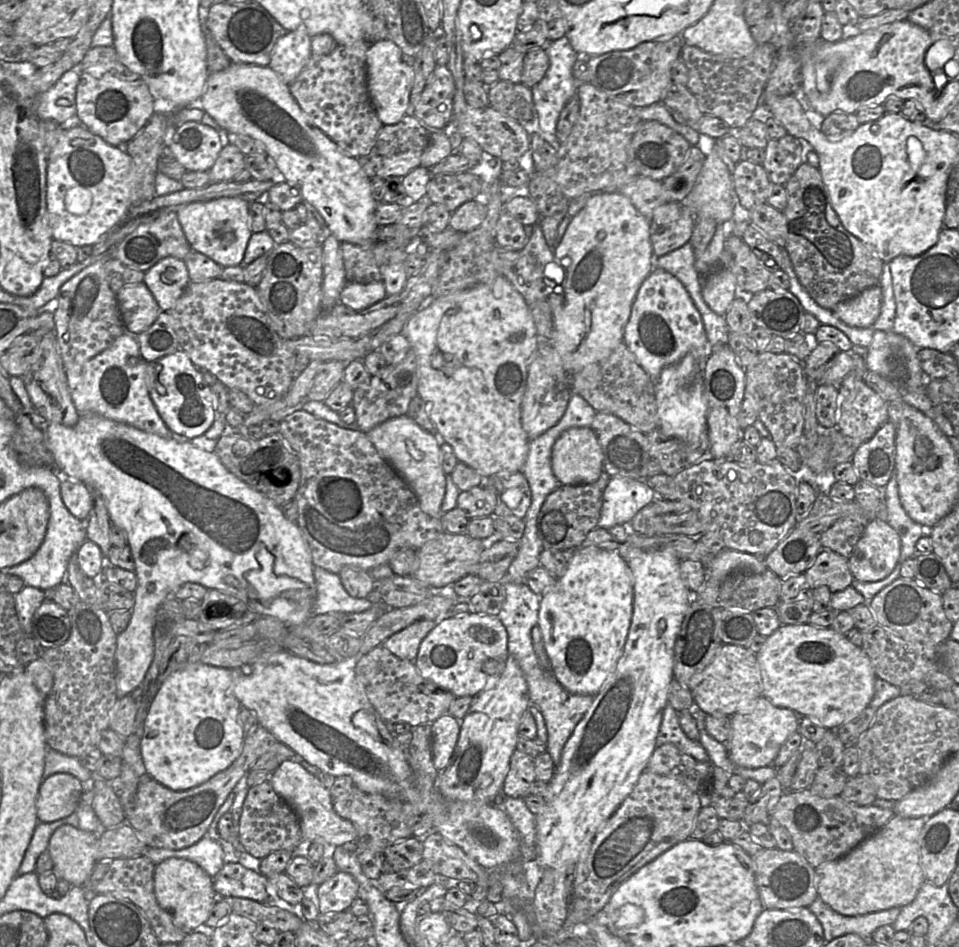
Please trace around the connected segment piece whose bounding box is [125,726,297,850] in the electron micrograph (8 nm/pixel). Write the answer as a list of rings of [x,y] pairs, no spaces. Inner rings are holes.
[[[257,726],[245,735],[242,751],[237,759],[228,768],[198,786],[184,791],[173,791],[148,773],[142,774],[138,778],[133,806],[125,809],[125,819],[135,830],[137,838],[149,847],[173,850],[189,847],[203,837],[237,782],[247,775],[261,755],[268,752],[274,753],[279,762],[290,760],[297,754],[264,727]]]

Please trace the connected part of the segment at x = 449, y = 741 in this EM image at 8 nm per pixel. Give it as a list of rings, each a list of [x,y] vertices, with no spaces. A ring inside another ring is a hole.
[[[444,714],[431,724],[431,748],[433,763],[440,771],[450,763],[460,733],[460,721]]]

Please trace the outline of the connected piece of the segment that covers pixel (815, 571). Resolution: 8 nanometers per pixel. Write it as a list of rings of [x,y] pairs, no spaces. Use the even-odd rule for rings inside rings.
[[[823,549],[804,573],[810,588],[813,590],[827,586],[835,593],[849,587],[854,577],[849,569],[848,559],[830,549]]]

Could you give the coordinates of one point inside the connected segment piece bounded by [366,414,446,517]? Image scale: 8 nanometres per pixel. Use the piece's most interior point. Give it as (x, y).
(414, 453)

